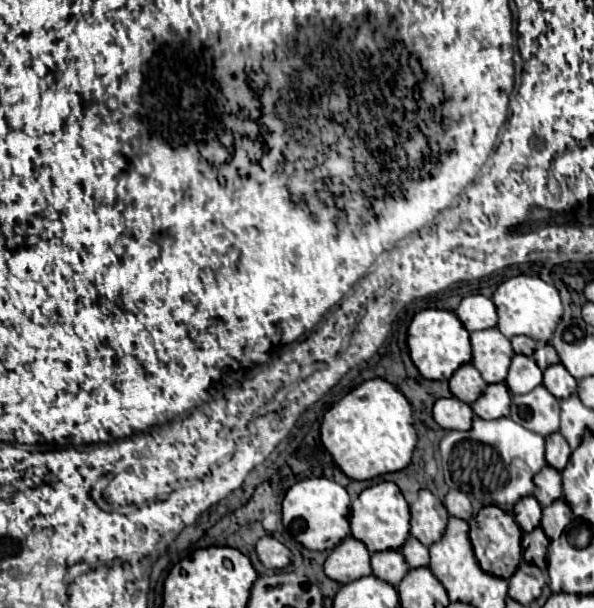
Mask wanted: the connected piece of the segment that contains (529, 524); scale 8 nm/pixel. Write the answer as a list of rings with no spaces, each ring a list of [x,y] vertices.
[[[532,495],[522,497],[516,503],[516,507],[514,507],[514,517],[516,517],[516,523],[522,527],[522,531],[530,533],[534,527],[540,525],[542,507],[540,507],[540,503]]]

